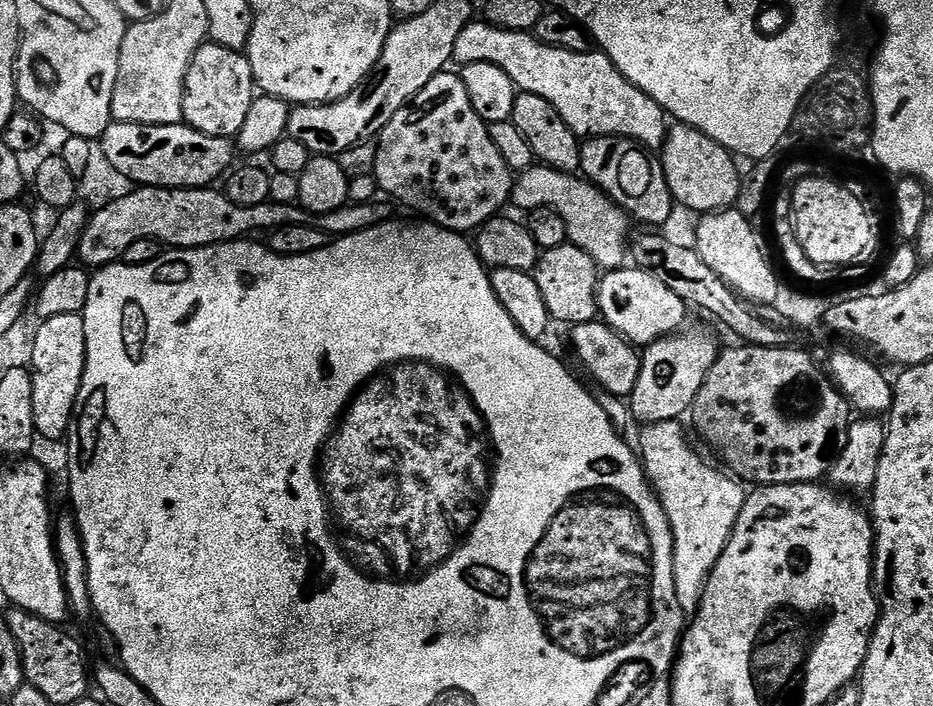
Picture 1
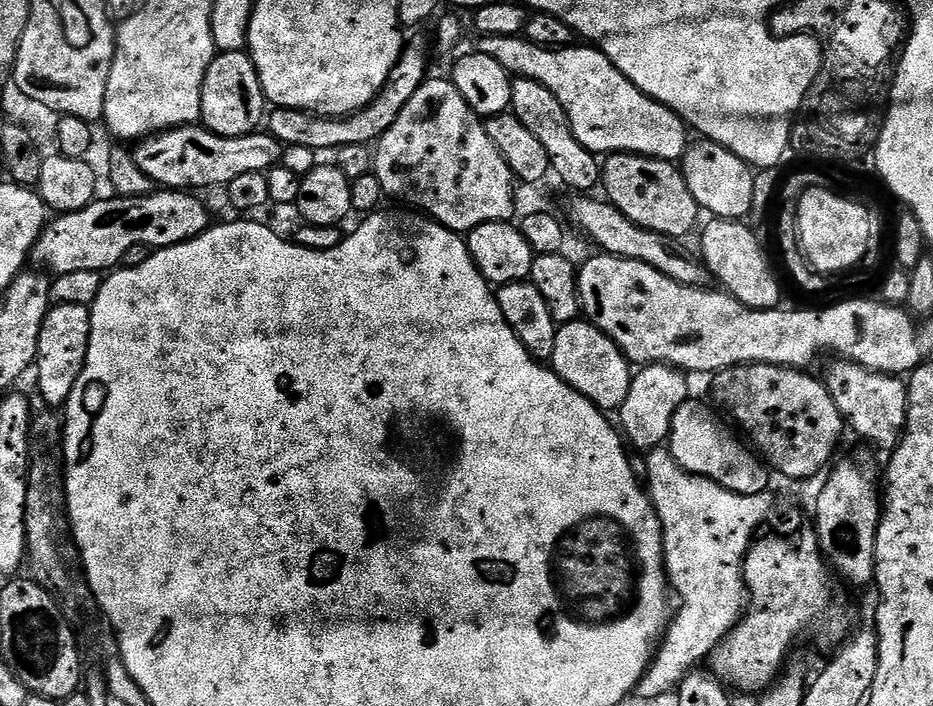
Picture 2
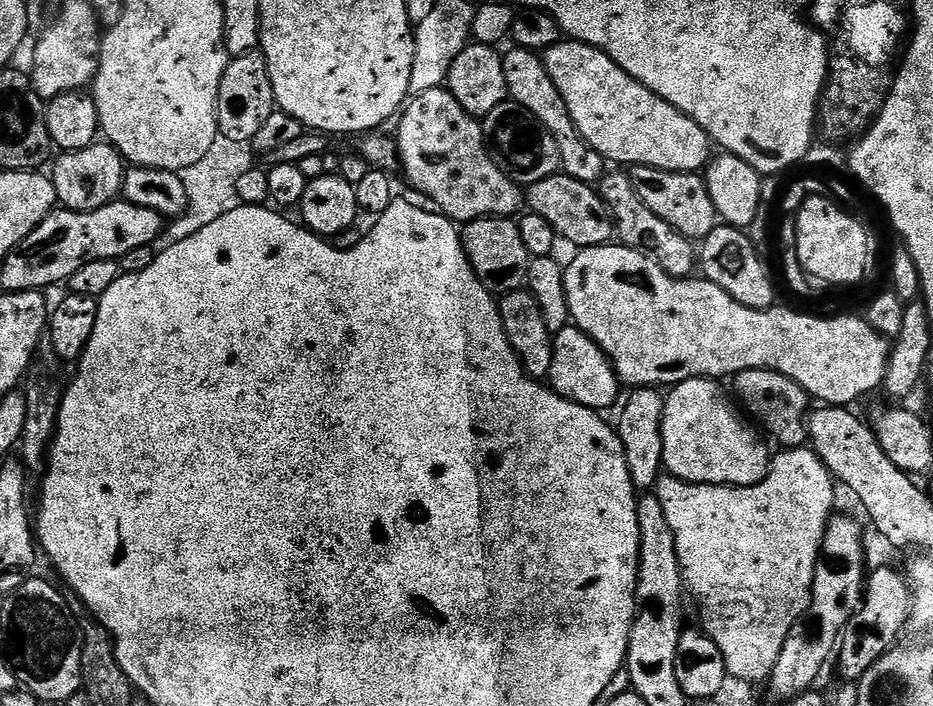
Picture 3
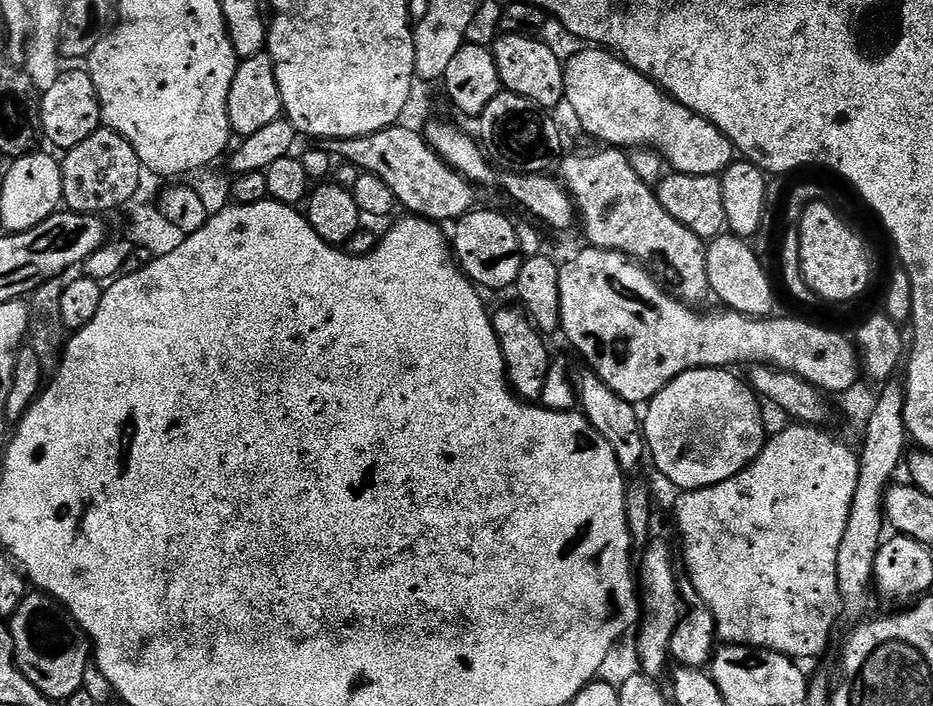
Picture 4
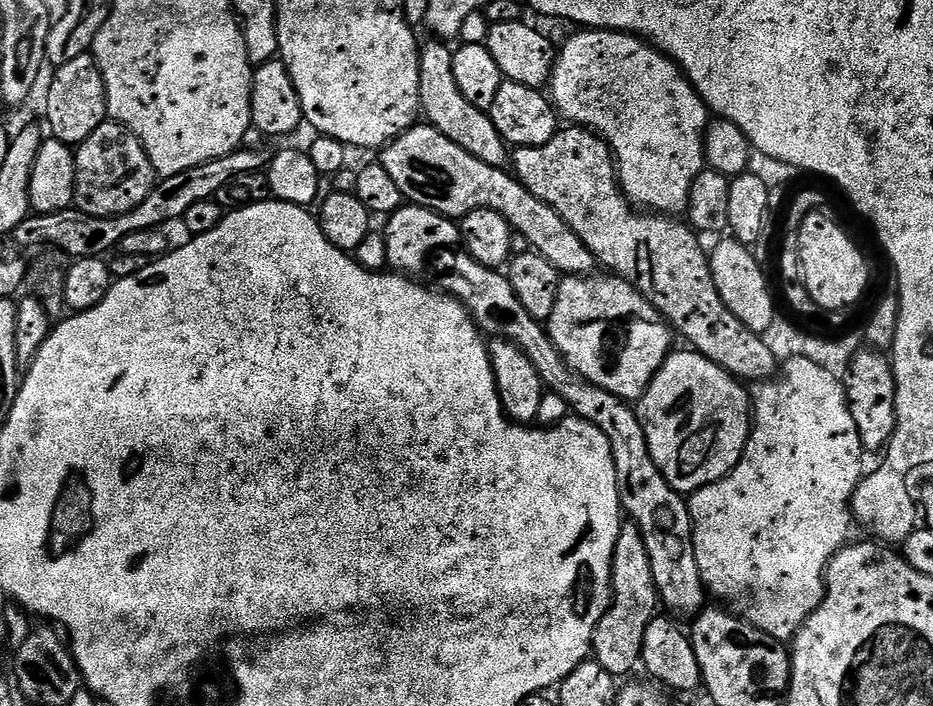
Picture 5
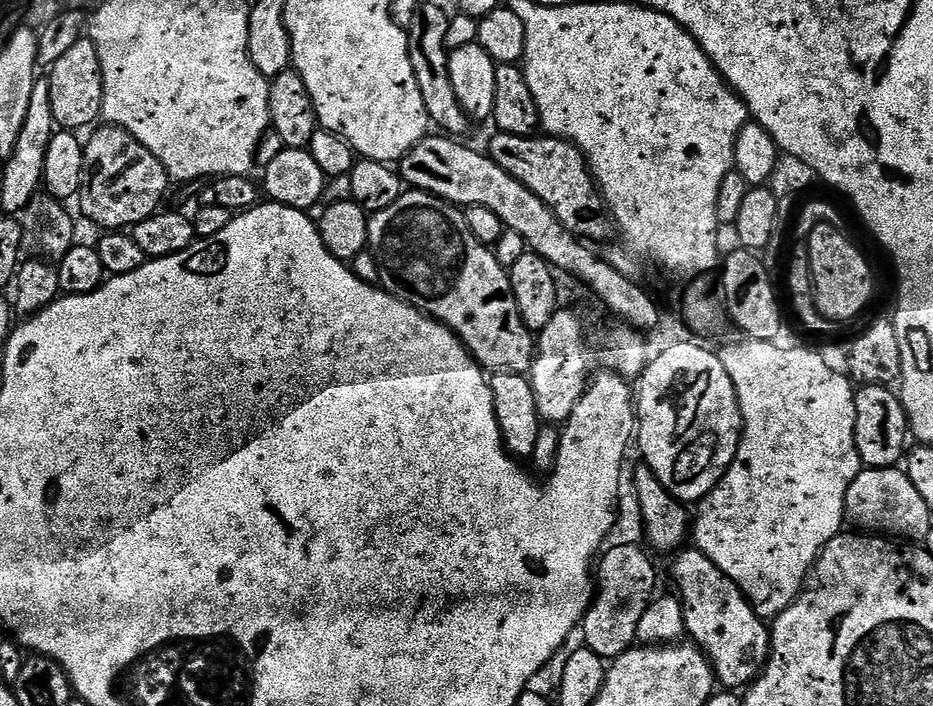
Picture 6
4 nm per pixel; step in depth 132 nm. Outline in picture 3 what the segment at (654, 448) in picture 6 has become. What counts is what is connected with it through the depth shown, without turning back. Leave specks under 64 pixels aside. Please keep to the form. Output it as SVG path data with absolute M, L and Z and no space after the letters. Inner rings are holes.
M712 378L684 380L669 391L672 393L667 393L662 418L663 467L688 484L754 486L766 478L770 451L760 441L761 433L741 415L731 399L724 397L716 384L719 383Z

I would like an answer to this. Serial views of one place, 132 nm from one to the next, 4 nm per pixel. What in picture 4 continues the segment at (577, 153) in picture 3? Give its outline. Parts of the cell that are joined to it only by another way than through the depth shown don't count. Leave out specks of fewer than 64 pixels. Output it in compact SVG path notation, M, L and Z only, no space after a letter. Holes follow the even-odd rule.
M505 32L496 37L490 51L498 66L500 83L507 91L522 94L522 98L530 98L530 102L549 110L556 110L559 104L565 103L565 61L559 60L540 38L535 35Z

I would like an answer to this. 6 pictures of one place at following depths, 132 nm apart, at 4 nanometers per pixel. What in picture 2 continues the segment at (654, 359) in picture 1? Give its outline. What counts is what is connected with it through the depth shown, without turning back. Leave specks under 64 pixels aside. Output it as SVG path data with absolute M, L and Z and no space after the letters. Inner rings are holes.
M650 364L641 367L633 375L630 394L626 394L626 402L622 402L618 410L619 431L631 447L633 444L634 447L641 448L641 453L647 454L667 441L674 414L689 399L688 380L685 373L670 364Z

